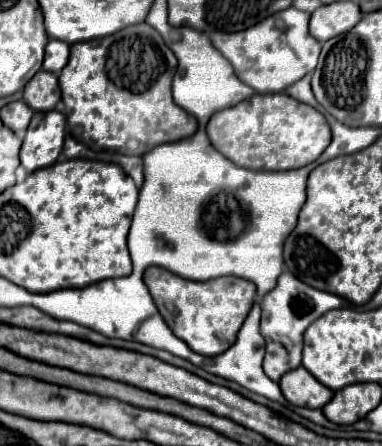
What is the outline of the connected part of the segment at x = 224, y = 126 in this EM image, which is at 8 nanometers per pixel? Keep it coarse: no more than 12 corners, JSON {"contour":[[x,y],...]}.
{"contour":[[254,94],[206,124],[240,168],[292,170],[330,144],[326,118]]}

